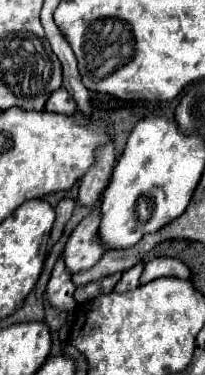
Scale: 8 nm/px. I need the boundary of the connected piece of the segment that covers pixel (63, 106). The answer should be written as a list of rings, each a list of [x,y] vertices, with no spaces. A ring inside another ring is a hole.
[[[61,87],[57,89],[57,93],[53,93],[45,105],[47,111],[51,113],[61,113],[61,115],[73,115],[77,113],[77,103],[73,101],[73,97],[69,97],[69,93]]]

